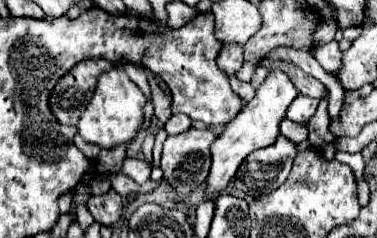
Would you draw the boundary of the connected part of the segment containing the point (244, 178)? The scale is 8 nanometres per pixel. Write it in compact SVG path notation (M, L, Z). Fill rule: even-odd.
M280 136L272 146L246 156L234 176L234 186L252 198L270 194L274 188L286 182L294 154L296 144Z

